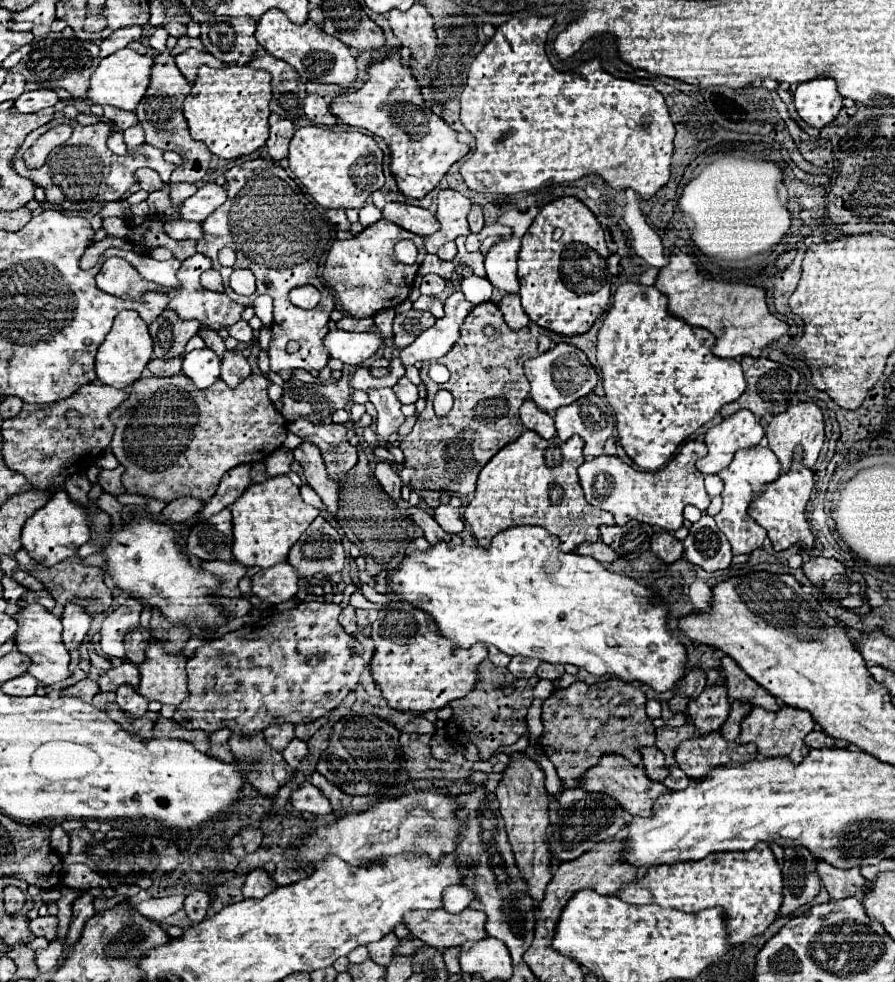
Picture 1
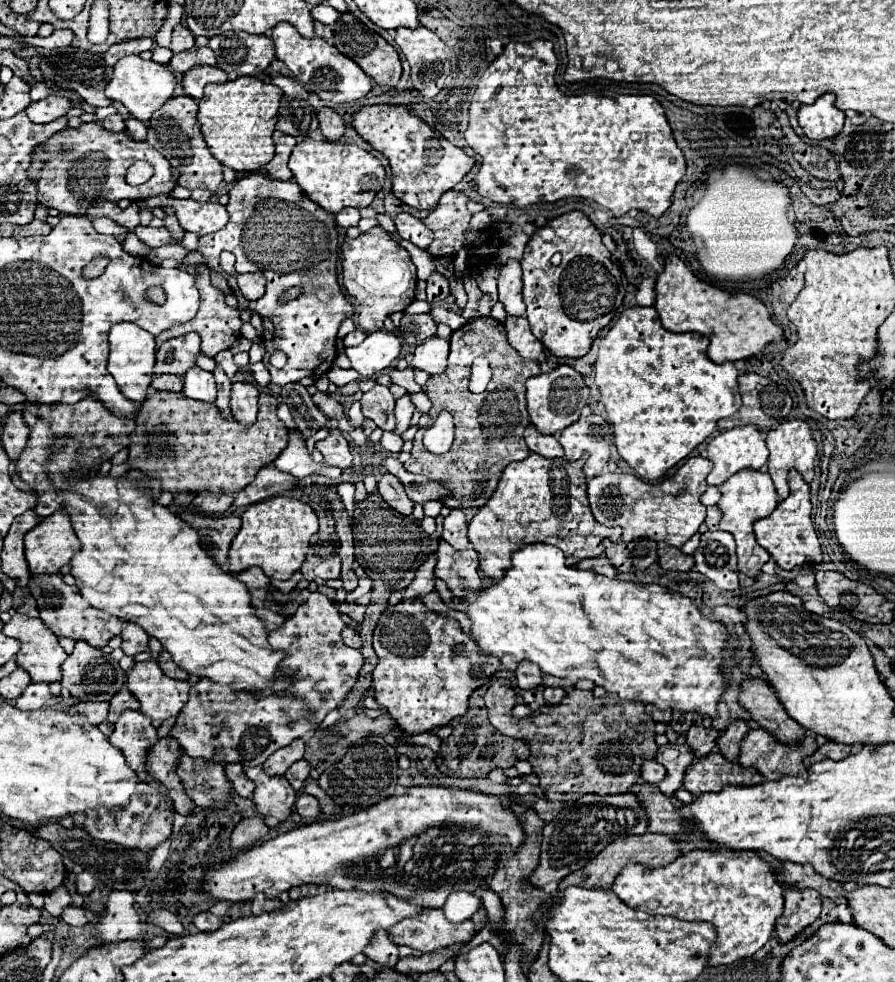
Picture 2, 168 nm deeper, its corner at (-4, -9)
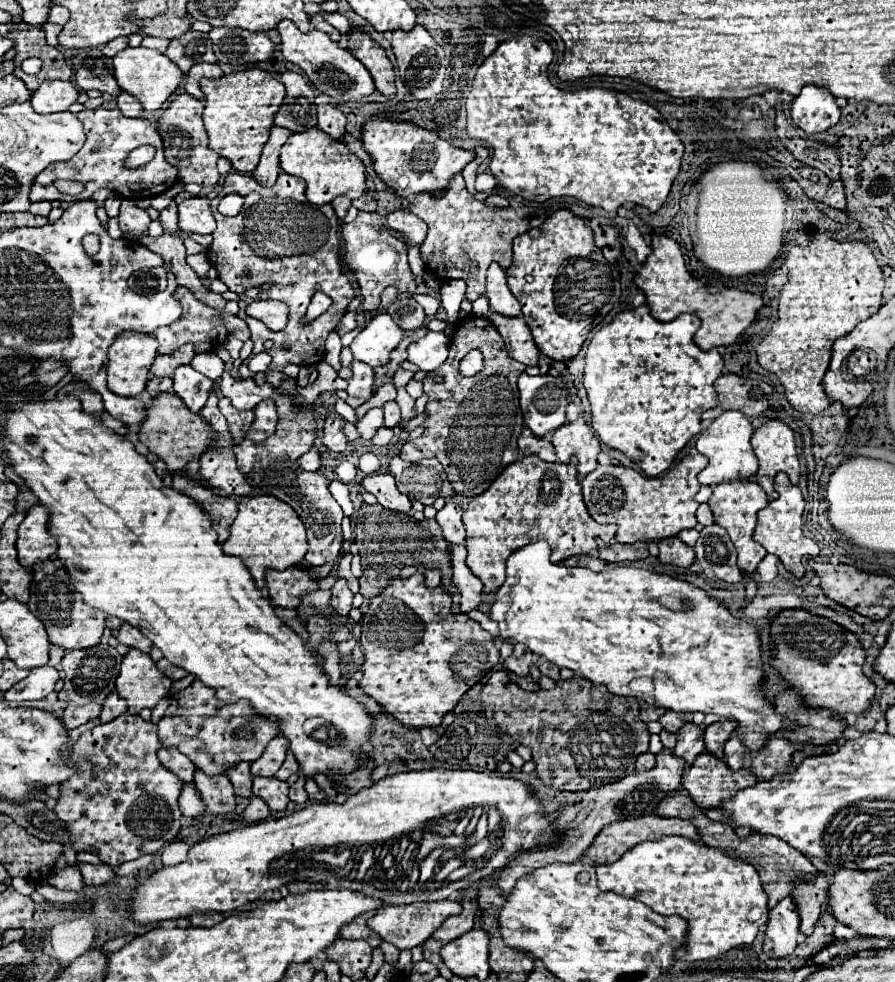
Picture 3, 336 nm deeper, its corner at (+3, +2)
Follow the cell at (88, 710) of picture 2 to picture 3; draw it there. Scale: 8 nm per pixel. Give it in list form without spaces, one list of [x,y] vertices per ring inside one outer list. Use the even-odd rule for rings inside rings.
[[[70,703],[64,711],[64,725],[68,729],[76,729],[76,727],[80,727],[80,725],[92,721],[92,719],[98,719],[100,711],[102,711],[102,707],[98,703],[88,703],[88,705],[82,705],[82,707]]]

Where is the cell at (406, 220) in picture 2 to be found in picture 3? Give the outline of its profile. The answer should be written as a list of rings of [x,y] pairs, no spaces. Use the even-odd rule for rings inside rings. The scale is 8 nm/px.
[[[394,211],[386,217],[386,225],[398,233],[404,233],[406,245],[420,245],[426,239],[426,223],[410,211]]]

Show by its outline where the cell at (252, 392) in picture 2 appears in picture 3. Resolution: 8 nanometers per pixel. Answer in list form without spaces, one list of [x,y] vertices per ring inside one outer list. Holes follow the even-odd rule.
[[[220,399],[218,403],[222,415],[226,417],[228,421],[228,429],[230,429],[230,435],[236,443],[244,441],[244,435],[246,435],[246,429],[250,429],[252,421],[254,421],[254,411],[240,411],[240,409],[234,409],[230,399]]]

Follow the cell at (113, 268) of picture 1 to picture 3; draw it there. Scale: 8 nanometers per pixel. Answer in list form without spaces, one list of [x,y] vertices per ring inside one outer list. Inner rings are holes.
[[[180,287],[180,303],[182,303],[182,315],[174,323],[170,323],[166,327],[158,327],[158,329],[152,331],[152,335],[160,341],[158,353],[160,355],[170,355],[170,353],[174,353],[178,347],[182,347],[186,343],[192,343],[196,353],[220,349],[224,345],[226,337],[228,337],[228,331],[226,331],[226,327],[224,327],[224,323],[222,323],[222,319],[218,315],[218,311],[204,305],[204,303],[200,303],[186,287]]]

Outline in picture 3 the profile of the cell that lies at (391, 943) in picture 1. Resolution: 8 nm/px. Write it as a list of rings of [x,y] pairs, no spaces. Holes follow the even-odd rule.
[[[362,913],[362,915],[354,917],[352,923],[346,923],[346,927],[342,927],[340,935],[342,935],[344,939],[364,939],[364,941],[368,941],[372,947],[378,947],[378,945],[382,943],[382,939],[380,939],[378,933],[374,933],[374,931],[366,925],[366,919],[368,919],[368,917],[372,917],[372,913]]]

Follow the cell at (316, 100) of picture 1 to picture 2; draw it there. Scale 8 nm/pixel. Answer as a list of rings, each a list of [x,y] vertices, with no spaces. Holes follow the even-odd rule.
[[[321,108],[317,112],[317,118],[319,118],[319,128],[327,140],[337,142],[343,136],[343,132],[345,132],[343,118],[333,108]]]

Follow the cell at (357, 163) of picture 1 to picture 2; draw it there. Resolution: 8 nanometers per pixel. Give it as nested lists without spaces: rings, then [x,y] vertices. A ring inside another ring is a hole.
[[[305,138],[299,142],[291,152],[289,168],[301,190],[329,214],[337,214],[347,206],[369,206],[385,182],[385,168],[373,152],[367,152],[355,144],[339,144],[329,140]]]

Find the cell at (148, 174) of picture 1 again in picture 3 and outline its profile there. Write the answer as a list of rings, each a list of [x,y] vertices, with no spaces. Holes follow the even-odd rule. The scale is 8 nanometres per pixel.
[[[192,197],[178,205],[178,227],[184,233],[206,235],[216,229],[216,221],[210,211],[210,201],[206,197]]]

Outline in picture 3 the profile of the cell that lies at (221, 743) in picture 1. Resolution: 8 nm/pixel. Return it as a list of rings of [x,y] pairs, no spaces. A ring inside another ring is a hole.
[[[240,763],[240,767],[232,769],[228,773],[228,779],[234,785],[234,791],[238,797],[250,797],[252,795],[252,773],[250,773],[250,765],[248,763]]]

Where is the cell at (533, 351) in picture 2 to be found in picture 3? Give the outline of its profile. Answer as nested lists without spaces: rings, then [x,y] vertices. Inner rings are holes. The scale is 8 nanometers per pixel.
[[[490,313],[488,319],[496,327],[496,331],[502,335],[506,349],[508,349],[508,355],[512,359],[516,359],[524,365],[530,365],[530,367],[538,365],[540,351],[536,349],[536,343],[532,341],[532,335],[530,335],[530,329],[522,317],[508,319],[508,317],[502,317],[498,313]]]

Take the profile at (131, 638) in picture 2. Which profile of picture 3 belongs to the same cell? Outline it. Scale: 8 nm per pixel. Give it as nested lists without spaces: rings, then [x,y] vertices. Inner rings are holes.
[[[122,623],[116,639],[118,639],[118,643],[124,643],[128,647],[136,647],[136,649],[146,651],[146,653],[150,653],[150,649],[152,649],[150,639],[146,639],[146,635],[142,635],[136,627],[130,627],[130,623]]]

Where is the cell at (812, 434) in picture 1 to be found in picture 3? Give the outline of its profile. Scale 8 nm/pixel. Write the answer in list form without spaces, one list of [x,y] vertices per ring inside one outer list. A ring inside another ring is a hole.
[[[778,419],[766,421],[762,427],[754,431],[752,447],[760,461],[756,481],[760,483],[760,487],[766,491],[770,499],[778,497],[772,489],[776,473],[784,471],[794,485],[798,483],[800,463],[798,463],[796,445],[794,445],[794,433],[786,423]]]

